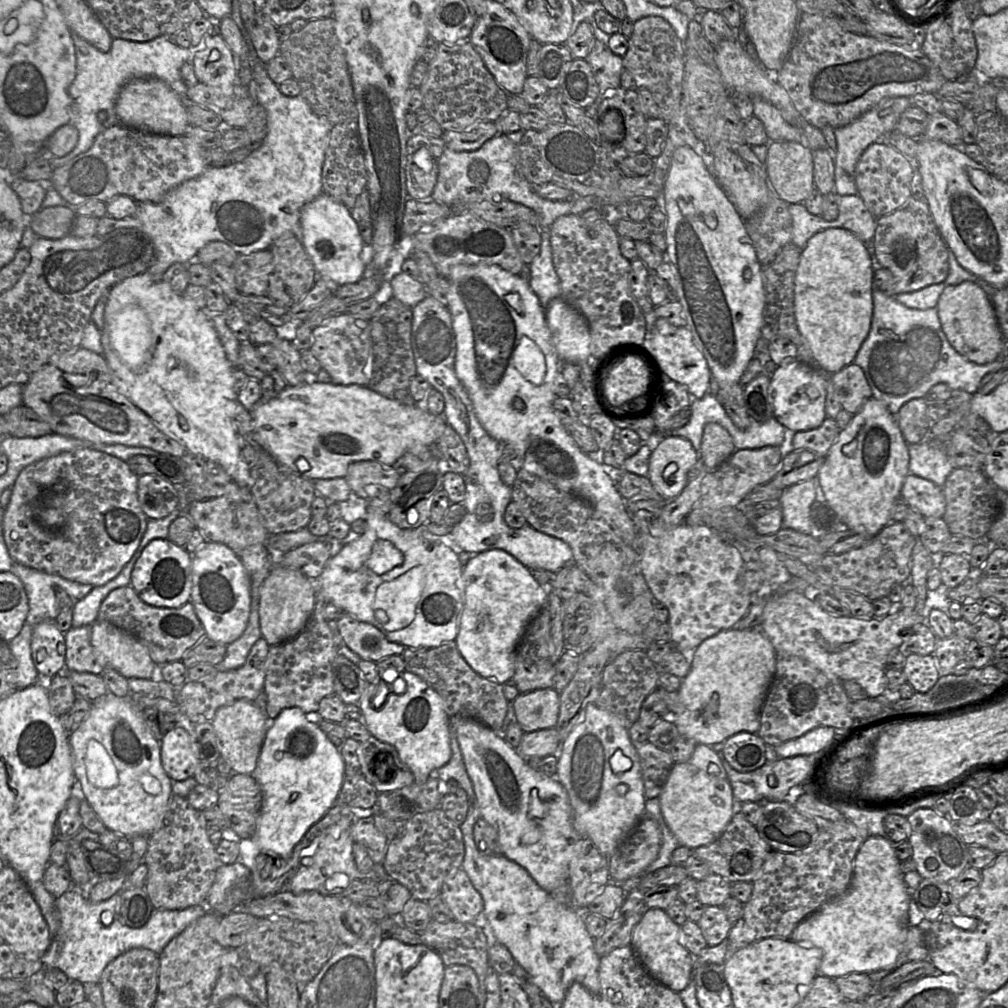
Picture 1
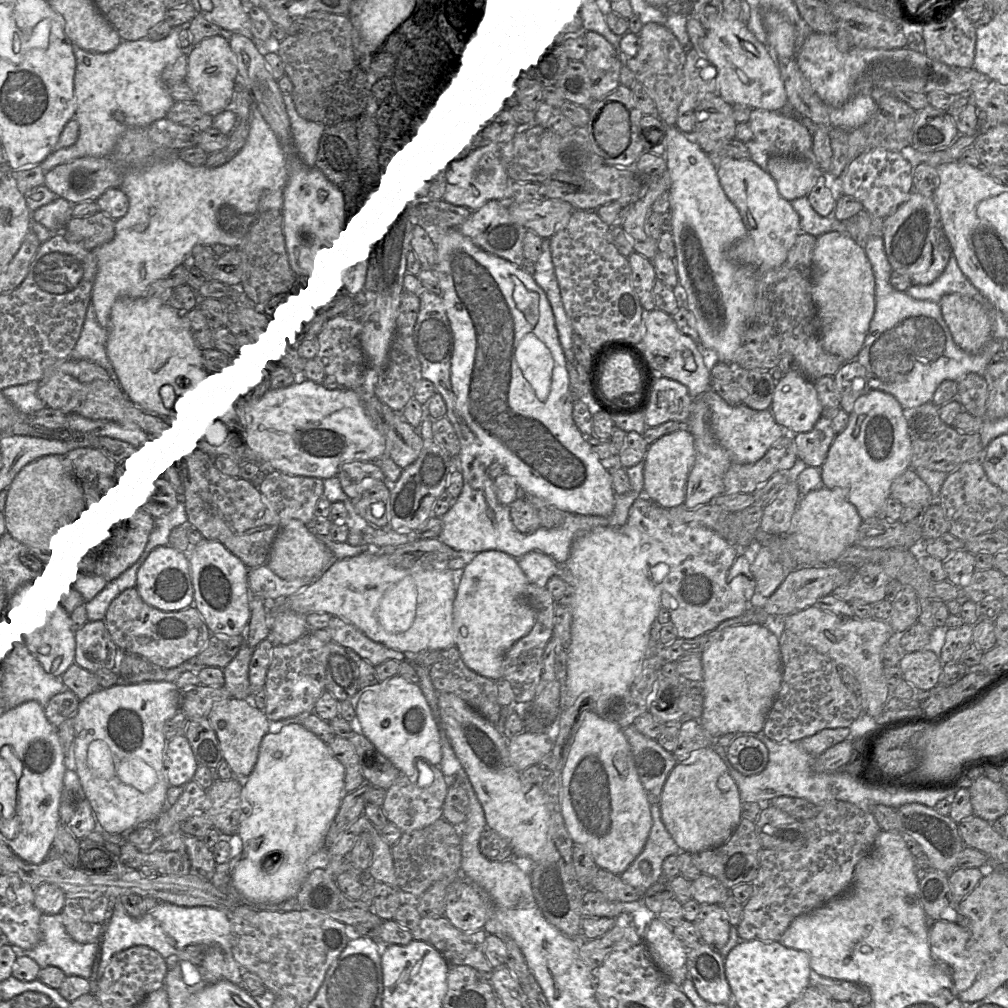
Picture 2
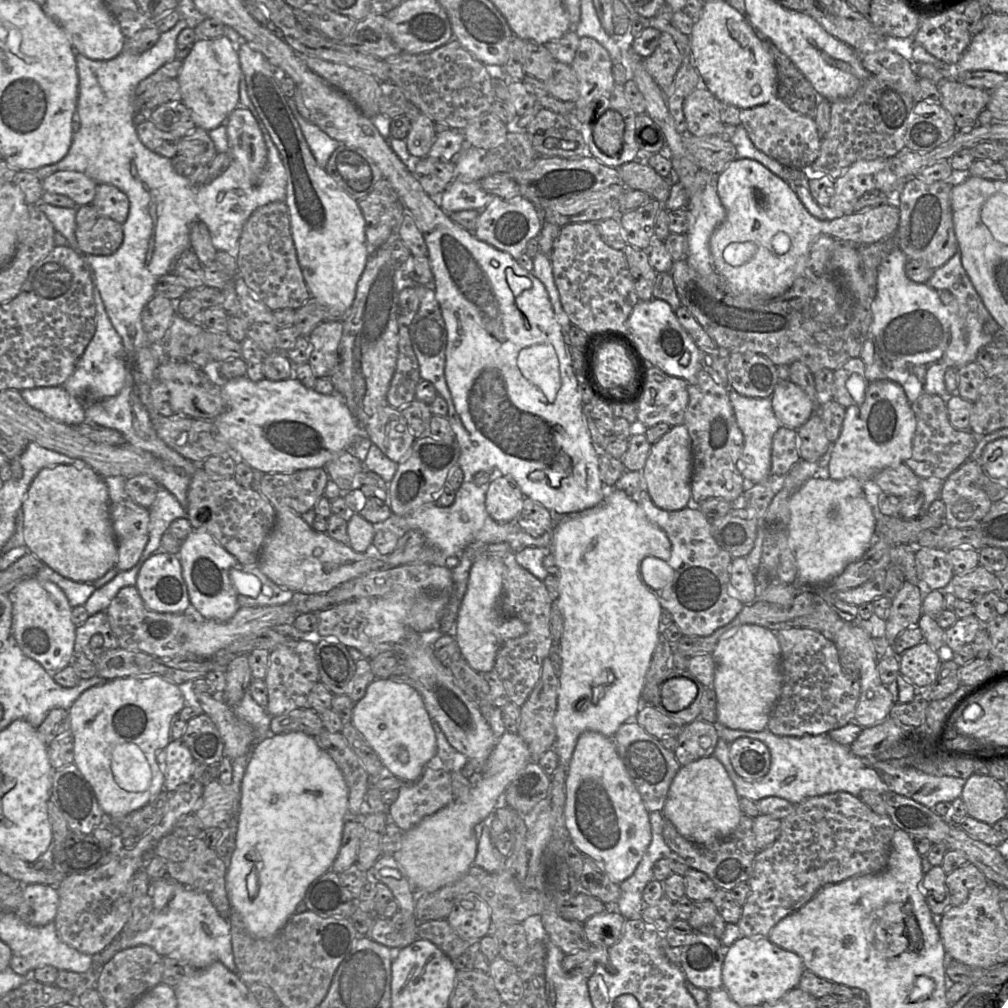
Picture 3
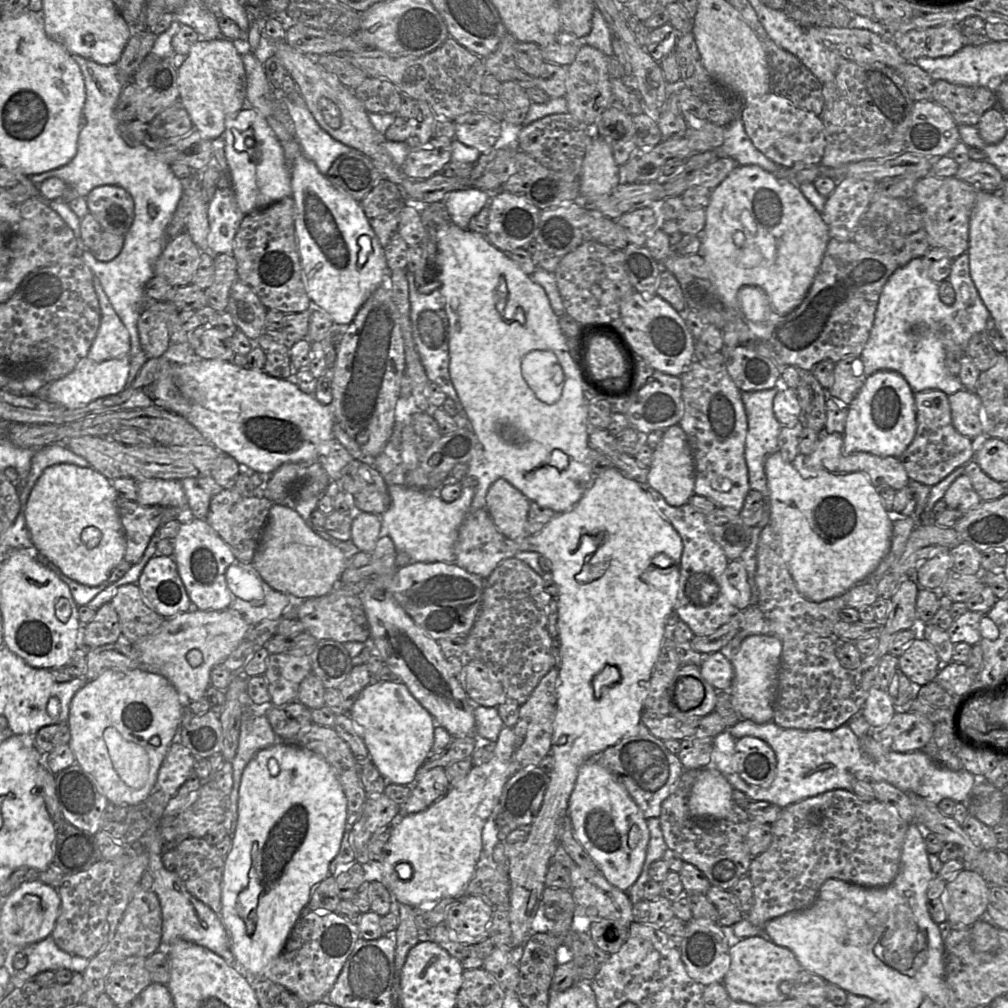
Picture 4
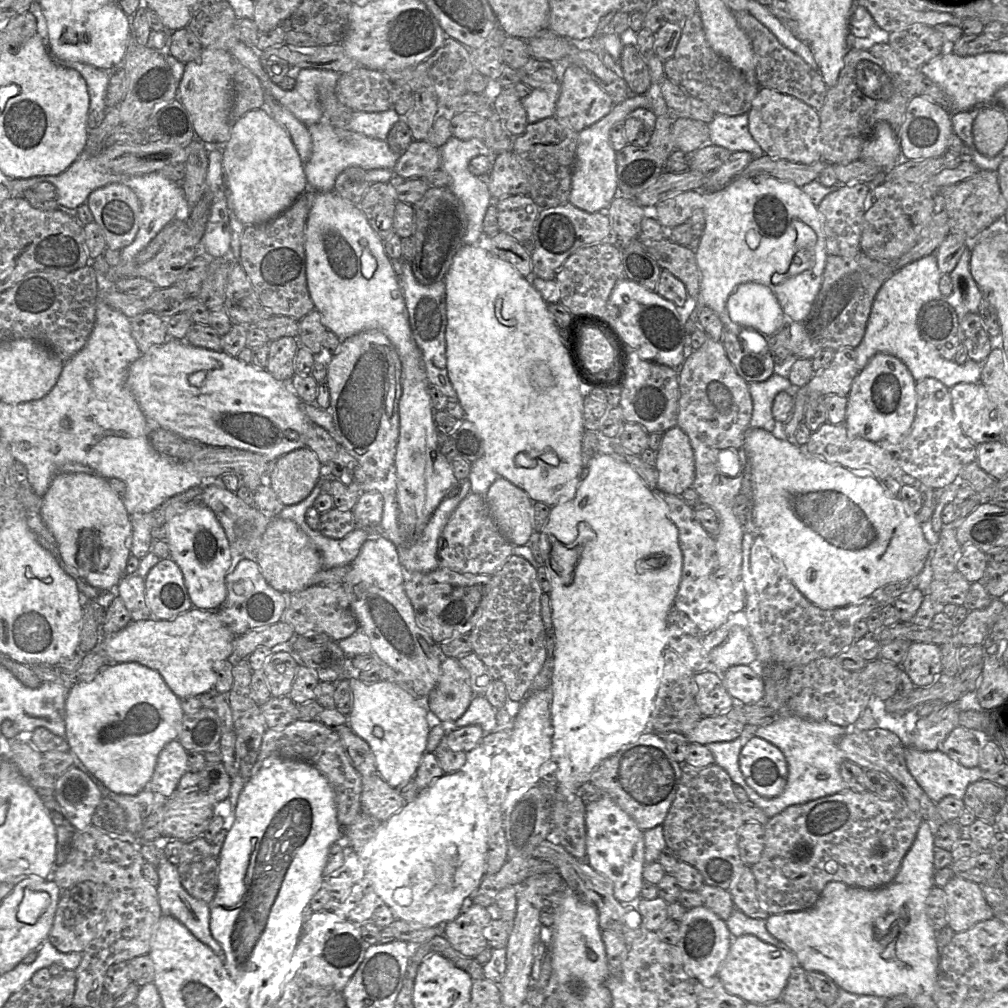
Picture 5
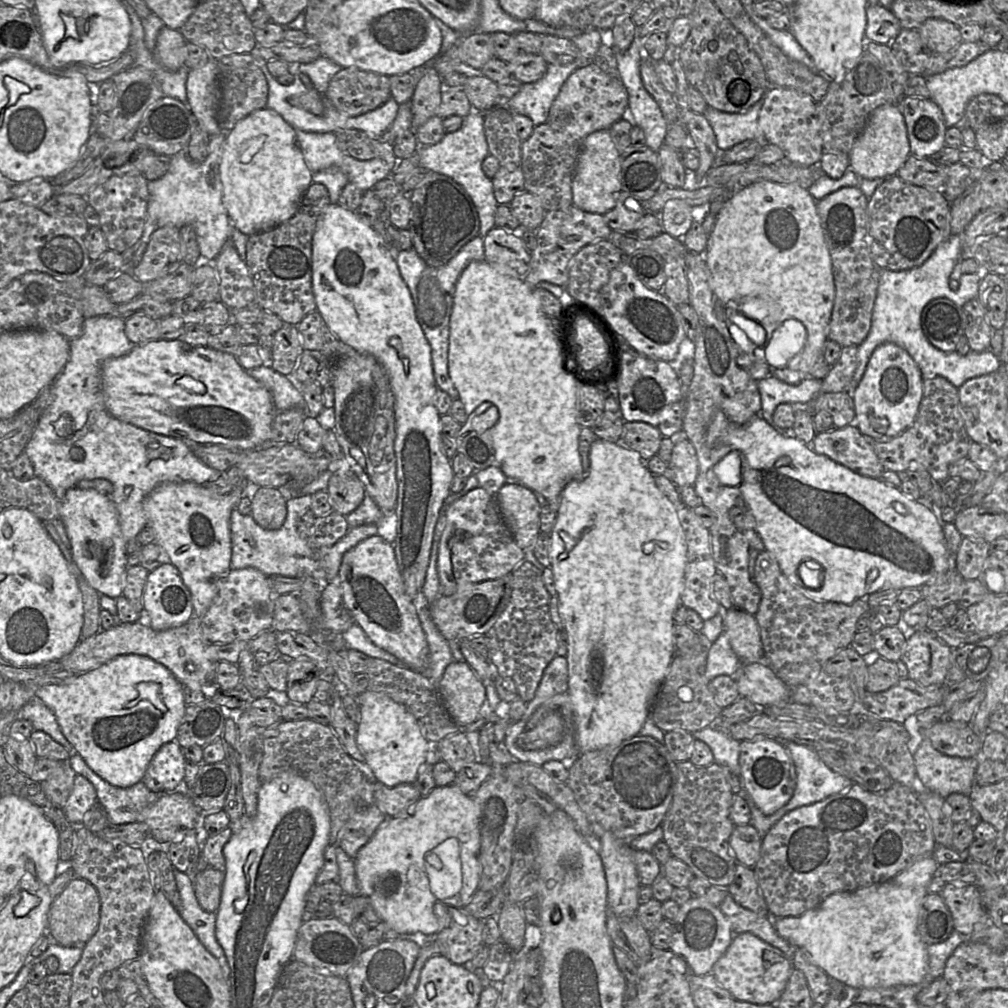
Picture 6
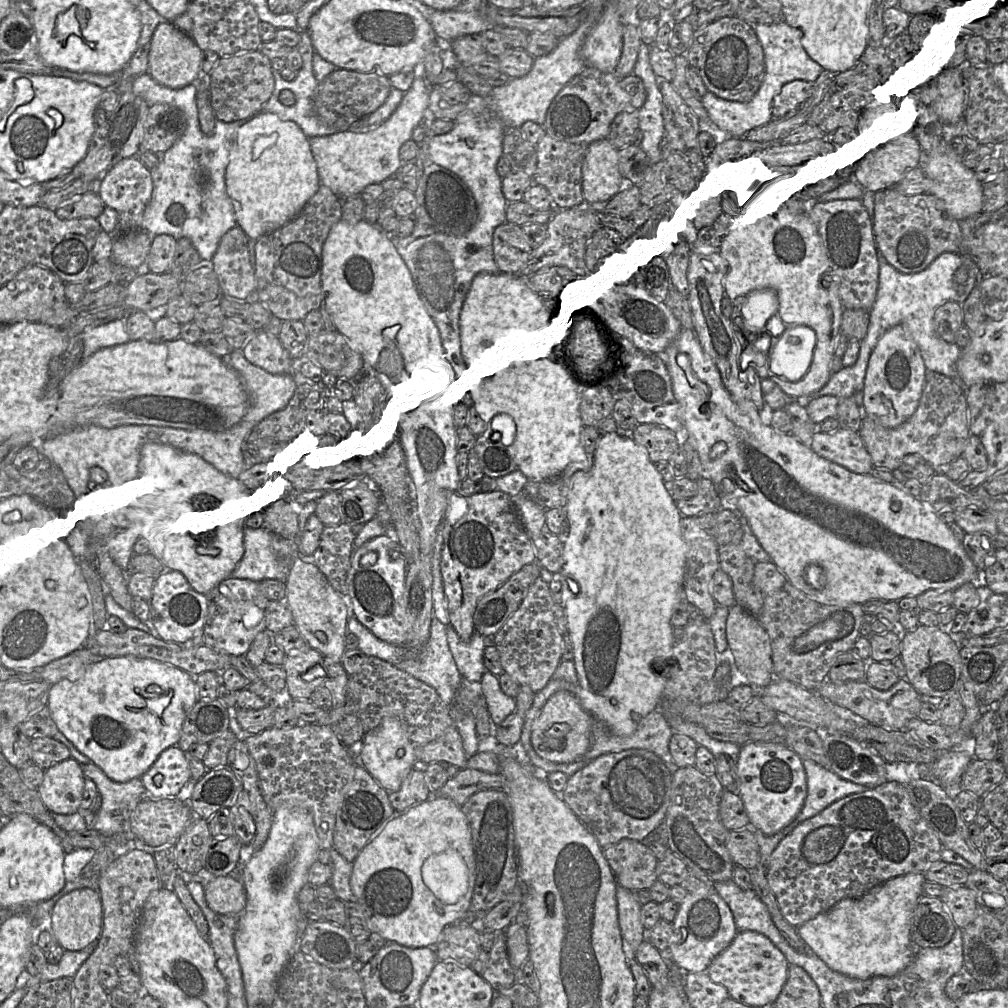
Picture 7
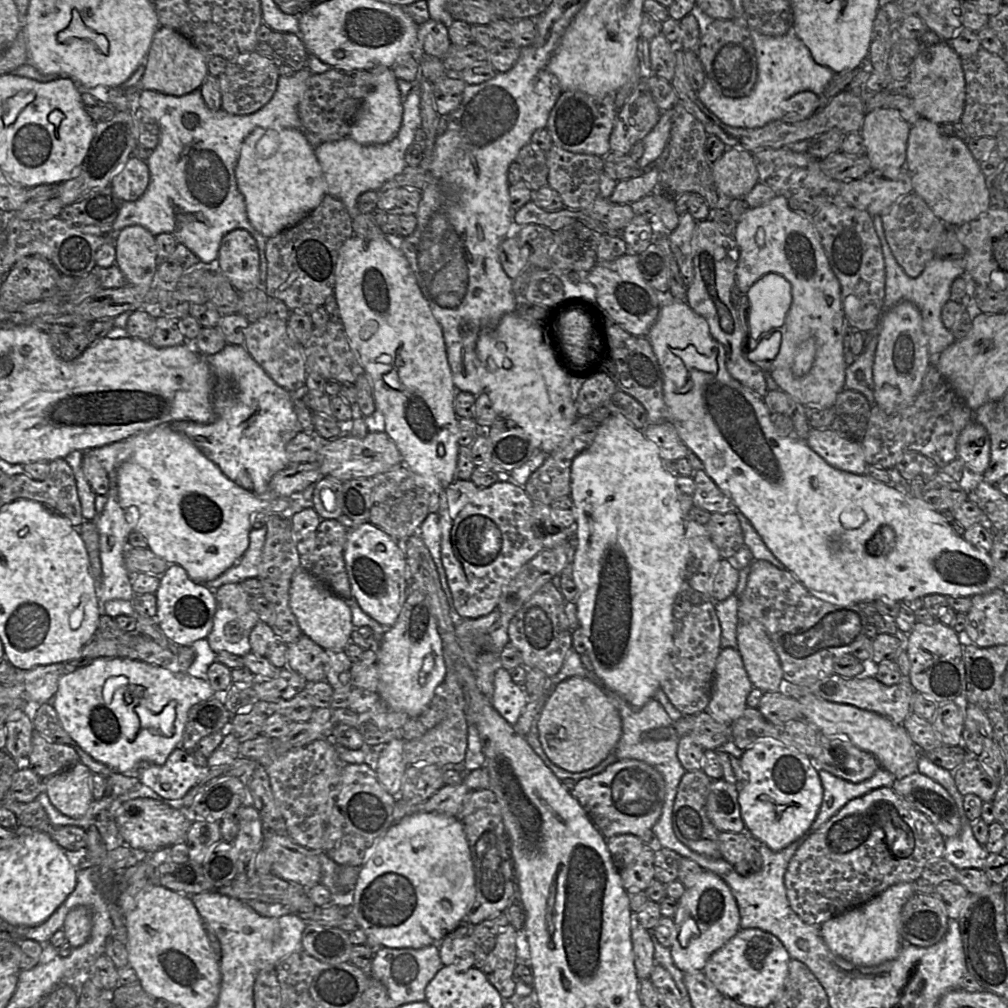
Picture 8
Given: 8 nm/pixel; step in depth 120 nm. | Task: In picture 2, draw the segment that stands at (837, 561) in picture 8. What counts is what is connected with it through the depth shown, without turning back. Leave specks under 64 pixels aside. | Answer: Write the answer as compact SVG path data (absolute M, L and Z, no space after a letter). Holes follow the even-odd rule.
M822 487L810 491L799 500L788 533L818 562L834 562L847 548L855 544L863 520L857 508L848 501L848 494L847 488L830 490Z

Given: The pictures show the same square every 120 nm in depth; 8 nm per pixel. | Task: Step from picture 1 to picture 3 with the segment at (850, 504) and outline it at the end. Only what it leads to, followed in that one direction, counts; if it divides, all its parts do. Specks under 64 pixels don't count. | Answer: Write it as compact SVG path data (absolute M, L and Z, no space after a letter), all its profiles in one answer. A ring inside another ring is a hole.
M890 380L869 382L862 404L846 408L838 439L831 445L829 478L857 478L863 485L873 481L881 470L895 467L910 458L916 431L916 418L903 387Z

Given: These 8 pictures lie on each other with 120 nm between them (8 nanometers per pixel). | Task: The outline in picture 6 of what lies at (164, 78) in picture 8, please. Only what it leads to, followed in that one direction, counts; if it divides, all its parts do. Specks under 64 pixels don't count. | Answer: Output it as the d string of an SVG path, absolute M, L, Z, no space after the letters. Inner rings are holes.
M163 26L152 51L156 60L169 71L177 71L184 66L187 58L187 40L179 30Z

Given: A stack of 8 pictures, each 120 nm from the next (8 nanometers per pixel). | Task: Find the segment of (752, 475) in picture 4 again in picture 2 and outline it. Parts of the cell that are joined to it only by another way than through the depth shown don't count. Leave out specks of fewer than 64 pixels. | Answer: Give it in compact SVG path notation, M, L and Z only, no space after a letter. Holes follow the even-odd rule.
M714 390L701 395L711 410L711 428L718 443L726 449L735 464L750 464L764 456L771 445L782 436L781 426L776 423L770 409L755 410L741 403L731 406Z

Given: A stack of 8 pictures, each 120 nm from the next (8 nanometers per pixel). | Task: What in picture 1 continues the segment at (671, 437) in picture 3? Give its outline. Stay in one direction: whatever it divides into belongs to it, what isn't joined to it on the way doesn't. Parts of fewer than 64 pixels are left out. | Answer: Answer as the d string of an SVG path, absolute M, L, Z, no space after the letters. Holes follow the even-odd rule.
M666 436L651 452L647 477L663 501L668 502L682 492L697 462L698 454L689 440Z

